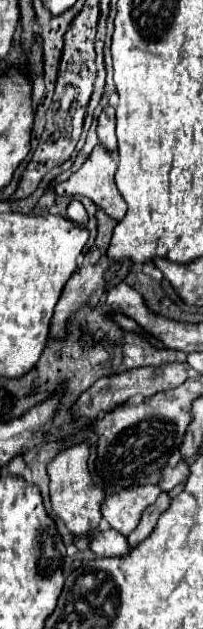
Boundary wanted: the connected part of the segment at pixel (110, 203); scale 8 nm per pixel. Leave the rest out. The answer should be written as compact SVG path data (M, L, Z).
M97 144L85 164L67 182L59 182L55 192L59 196L81 194L93 200L97 208L103 208L111 218L119 222L127 212L127 204L115 188L115 170L117 160L113 154L103 144Z

